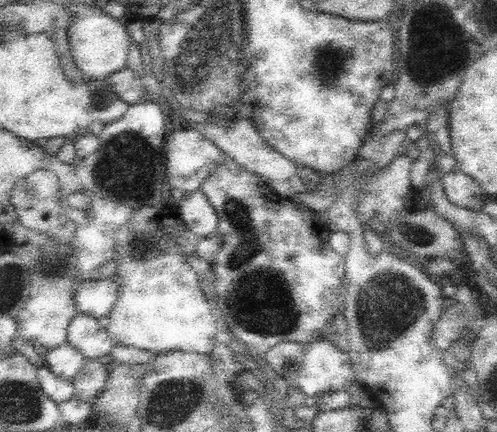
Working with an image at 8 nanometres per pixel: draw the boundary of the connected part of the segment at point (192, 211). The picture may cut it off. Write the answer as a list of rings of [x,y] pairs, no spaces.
[[[201,188],[184,193],[184,196],[176,203],[178,218],[182,219],[186,227],[194,234],[200,237],[216,235],[219,225],[217,212]]]

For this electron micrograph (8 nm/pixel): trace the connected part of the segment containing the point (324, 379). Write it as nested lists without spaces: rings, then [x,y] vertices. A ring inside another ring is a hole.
[[[320,338],[303,344],[305,351],[297,379],[298,390],[305,397],[319,397],[318,392],[345,390],[352,384],[352,367],[348,353],[340,351],[330,340]]]

